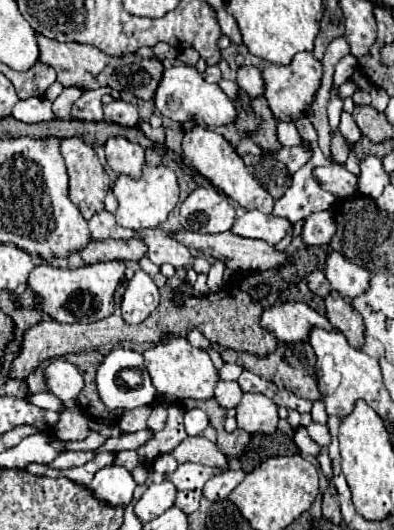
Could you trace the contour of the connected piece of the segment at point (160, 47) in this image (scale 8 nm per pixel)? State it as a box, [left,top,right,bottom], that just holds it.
[153,42,177,60]

